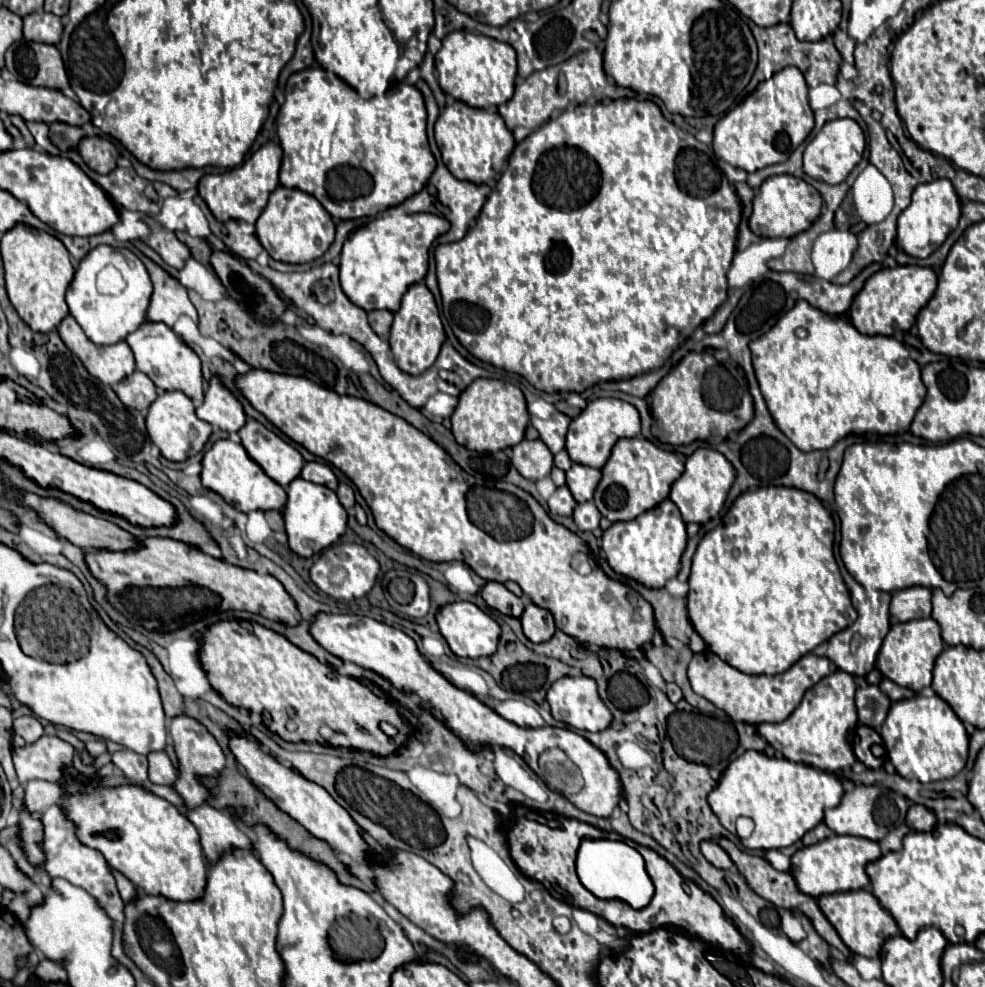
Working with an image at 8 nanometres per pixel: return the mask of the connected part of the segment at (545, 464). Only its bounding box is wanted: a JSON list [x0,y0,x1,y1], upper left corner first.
[512,439,552,481]

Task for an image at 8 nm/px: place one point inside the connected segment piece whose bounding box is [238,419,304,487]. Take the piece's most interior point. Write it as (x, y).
(280, 461)

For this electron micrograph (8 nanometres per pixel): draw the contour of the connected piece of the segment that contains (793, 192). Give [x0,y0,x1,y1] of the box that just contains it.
[750,175,822,237]

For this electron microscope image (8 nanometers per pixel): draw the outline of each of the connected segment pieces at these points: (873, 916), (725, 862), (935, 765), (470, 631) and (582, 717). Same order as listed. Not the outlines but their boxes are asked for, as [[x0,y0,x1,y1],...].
[[818,891,898,957],[700,839,732,869],[880,679,968,783],[436,601,500,659],[546,677,612,731]]

